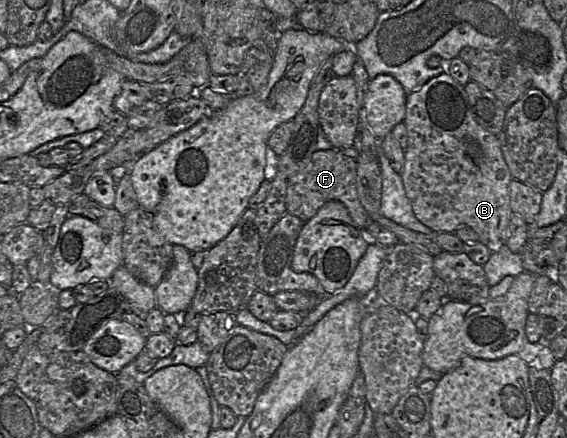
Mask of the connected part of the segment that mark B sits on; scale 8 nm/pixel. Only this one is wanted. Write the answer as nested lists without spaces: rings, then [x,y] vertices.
[[[448,72],[429,79],[423,86],[407,95],[406,112],[403,121],[407,128],[407,146],[404,149],[404,165],[401,173],[406,195],[410,200],[416,218],[434,232],[455,233],[459,227],[469,226],[479,236],[491,252],[499,251],[507,245],[508,230],[513,211],[510,203],[509,185],[513,179],[505,161],[498,136],[484,129],[475,119],[464,86],[456,82]]]

